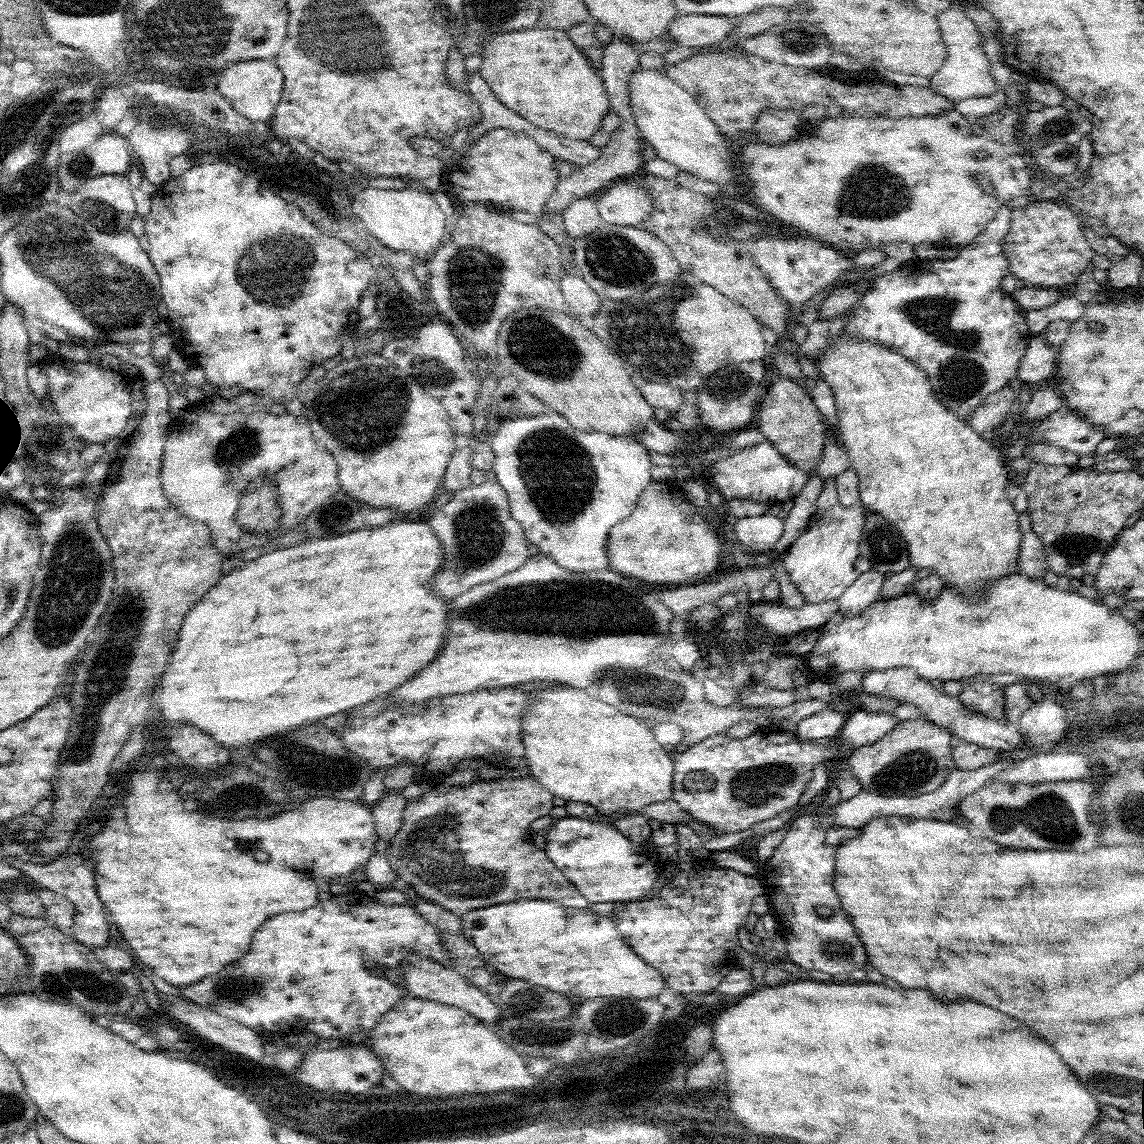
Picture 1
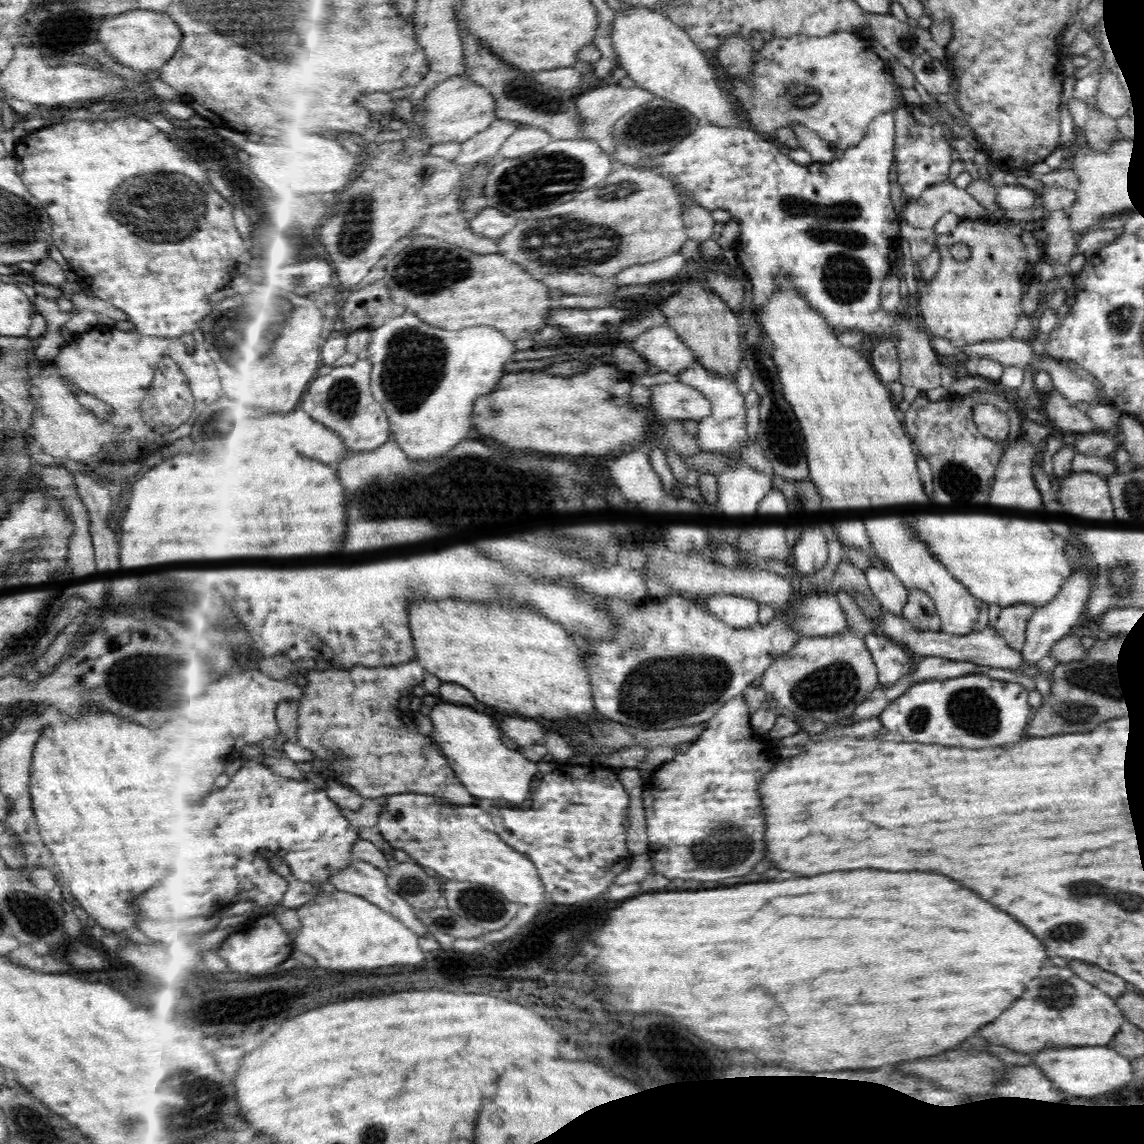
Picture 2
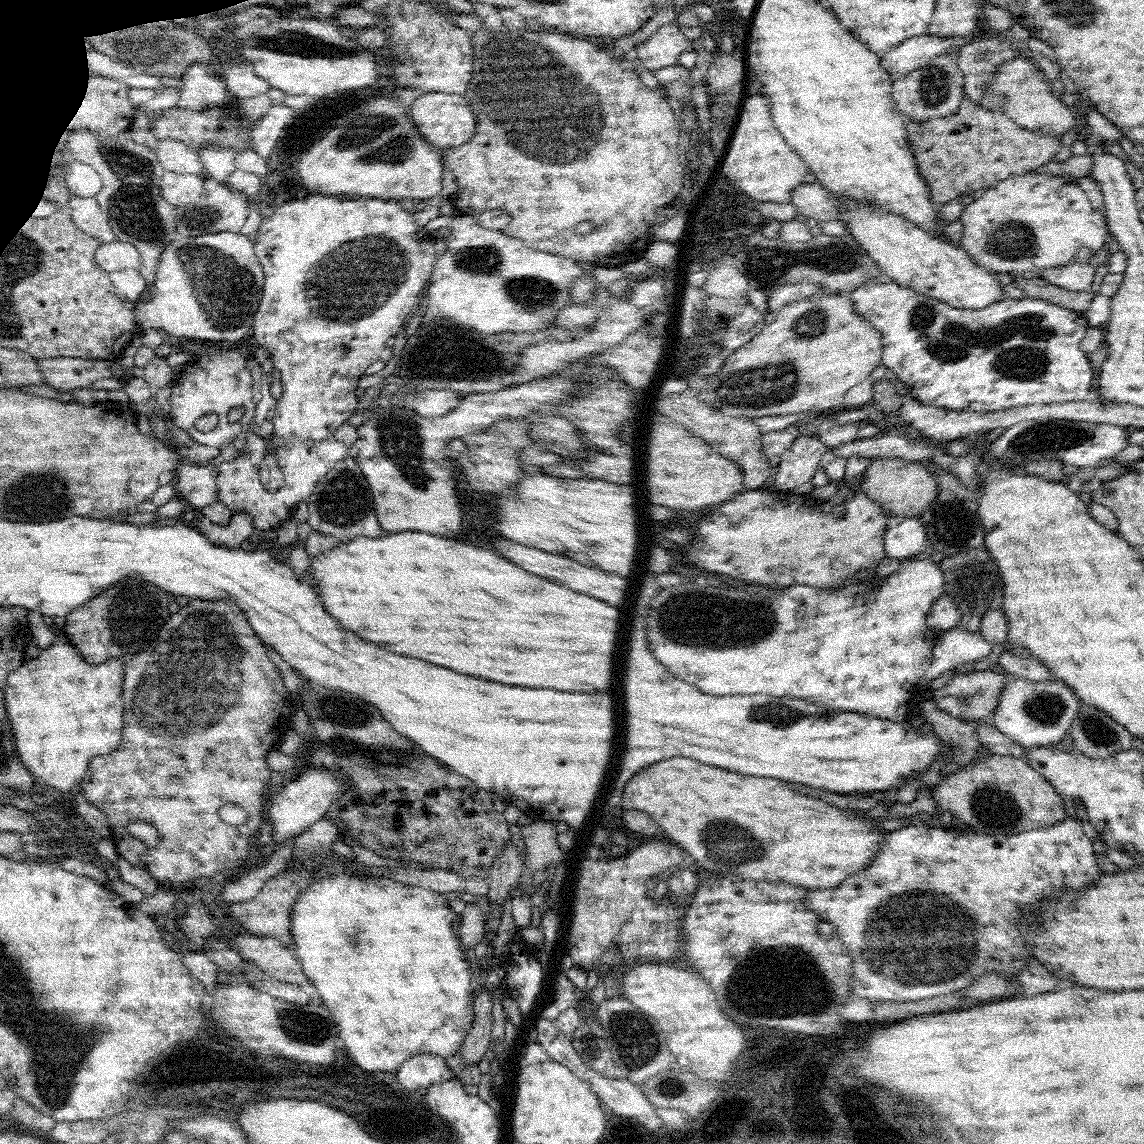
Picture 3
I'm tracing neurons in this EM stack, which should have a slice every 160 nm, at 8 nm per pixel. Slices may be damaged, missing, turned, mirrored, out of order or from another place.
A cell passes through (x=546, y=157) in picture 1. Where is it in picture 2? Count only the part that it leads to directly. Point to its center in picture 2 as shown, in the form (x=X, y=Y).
(x=459, y=113)

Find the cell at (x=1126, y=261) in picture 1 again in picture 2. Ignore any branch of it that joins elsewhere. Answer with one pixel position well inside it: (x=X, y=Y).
(x=932, y=204)

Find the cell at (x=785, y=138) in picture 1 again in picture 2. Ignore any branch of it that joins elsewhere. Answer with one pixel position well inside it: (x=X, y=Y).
(x=736, y=54)

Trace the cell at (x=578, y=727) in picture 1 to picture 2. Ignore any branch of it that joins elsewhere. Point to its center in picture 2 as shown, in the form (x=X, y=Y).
(x=526, y=668)

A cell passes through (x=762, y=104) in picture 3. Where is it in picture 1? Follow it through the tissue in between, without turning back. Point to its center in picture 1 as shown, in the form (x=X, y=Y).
(x=539, y=74)

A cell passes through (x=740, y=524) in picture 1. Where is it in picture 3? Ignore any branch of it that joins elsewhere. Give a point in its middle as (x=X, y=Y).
(x=904, y=537)

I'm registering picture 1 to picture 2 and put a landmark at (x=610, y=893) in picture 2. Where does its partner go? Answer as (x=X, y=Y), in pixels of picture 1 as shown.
(x=751, y=988)

